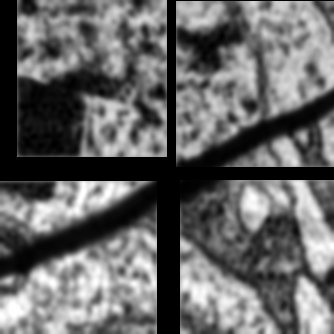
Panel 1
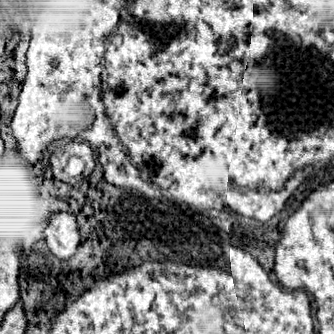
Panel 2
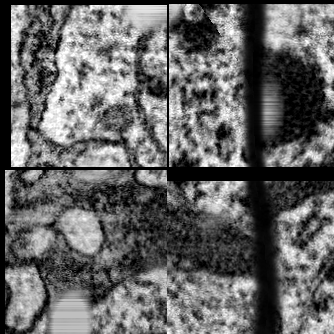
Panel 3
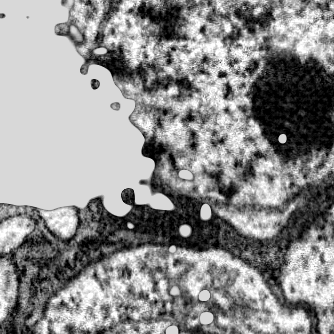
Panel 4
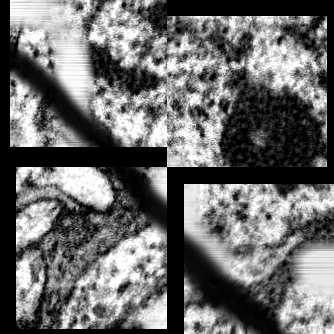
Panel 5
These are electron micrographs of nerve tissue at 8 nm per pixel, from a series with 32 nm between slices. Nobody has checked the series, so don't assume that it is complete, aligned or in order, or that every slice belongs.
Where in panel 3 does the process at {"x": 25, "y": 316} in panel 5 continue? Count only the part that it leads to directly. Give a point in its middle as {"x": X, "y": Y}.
{"x": 27, "y": 297}

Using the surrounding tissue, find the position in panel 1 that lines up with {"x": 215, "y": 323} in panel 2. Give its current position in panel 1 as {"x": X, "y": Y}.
{"x": 80, "y": 295}

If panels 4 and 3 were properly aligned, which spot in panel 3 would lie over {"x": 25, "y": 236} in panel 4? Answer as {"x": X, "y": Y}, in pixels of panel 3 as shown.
{"x": 45, "y": 250}

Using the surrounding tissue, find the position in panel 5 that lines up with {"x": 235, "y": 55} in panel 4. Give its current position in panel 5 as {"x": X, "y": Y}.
{"x": 209, "y": 88}

